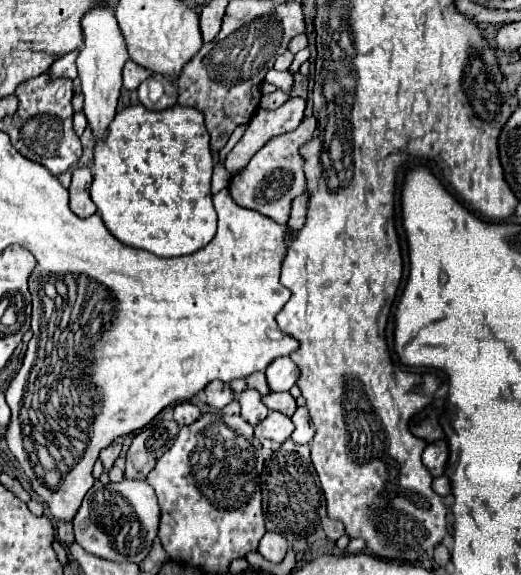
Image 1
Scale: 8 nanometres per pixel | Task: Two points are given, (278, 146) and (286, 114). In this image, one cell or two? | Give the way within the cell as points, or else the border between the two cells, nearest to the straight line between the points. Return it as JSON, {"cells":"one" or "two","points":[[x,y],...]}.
{"cells":"two","points":[[231,174],[243,169],[249,163],[250,158],[261,147],[264,147],[269,139],[296,129],[304,117]]}

